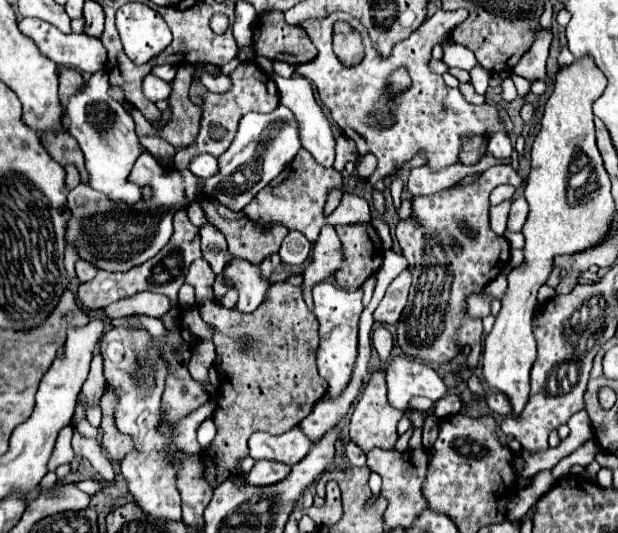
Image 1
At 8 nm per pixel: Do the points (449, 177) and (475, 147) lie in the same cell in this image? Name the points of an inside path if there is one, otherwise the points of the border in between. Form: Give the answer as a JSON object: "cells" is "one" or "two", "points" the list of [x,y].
{"cells":"two","points":[[460,162],[463,165],[475,165],[488,152]]}

